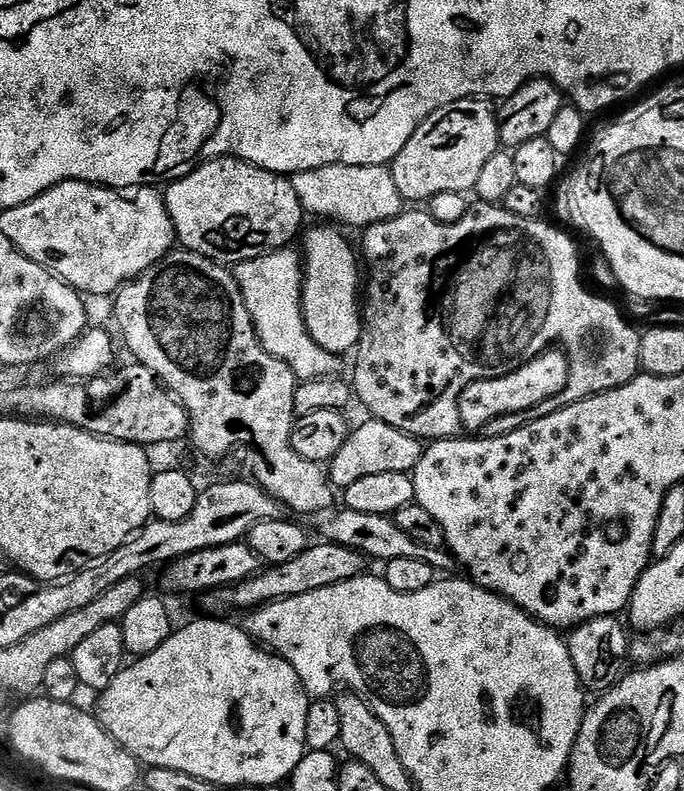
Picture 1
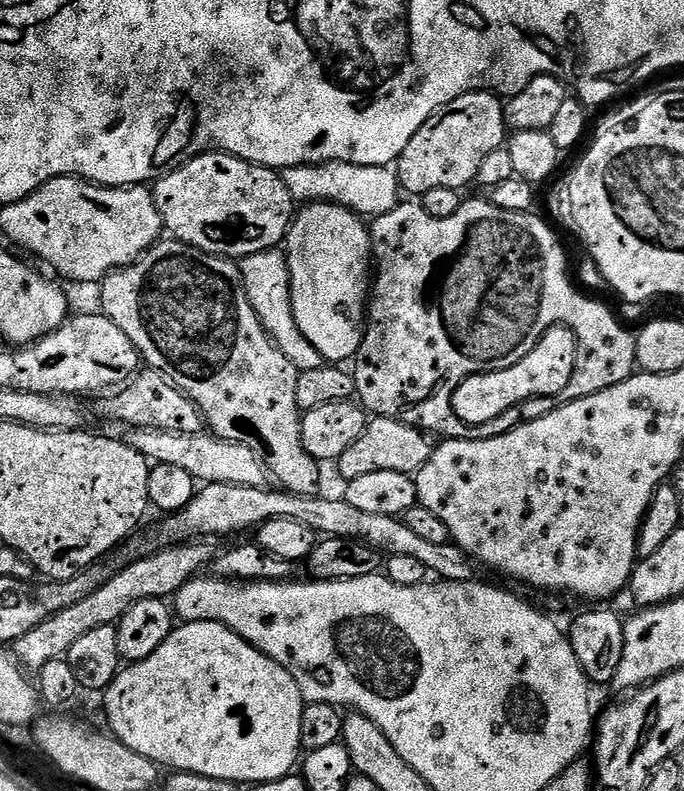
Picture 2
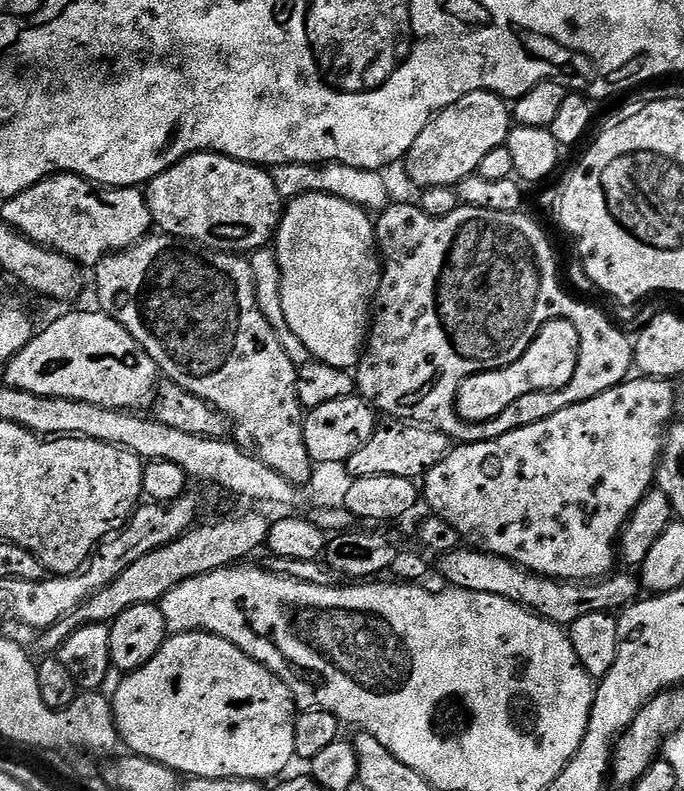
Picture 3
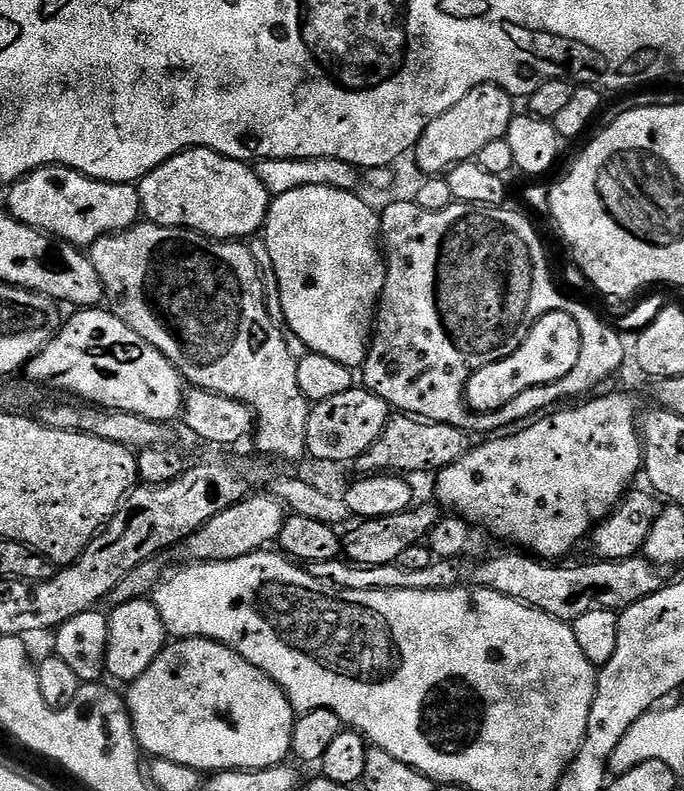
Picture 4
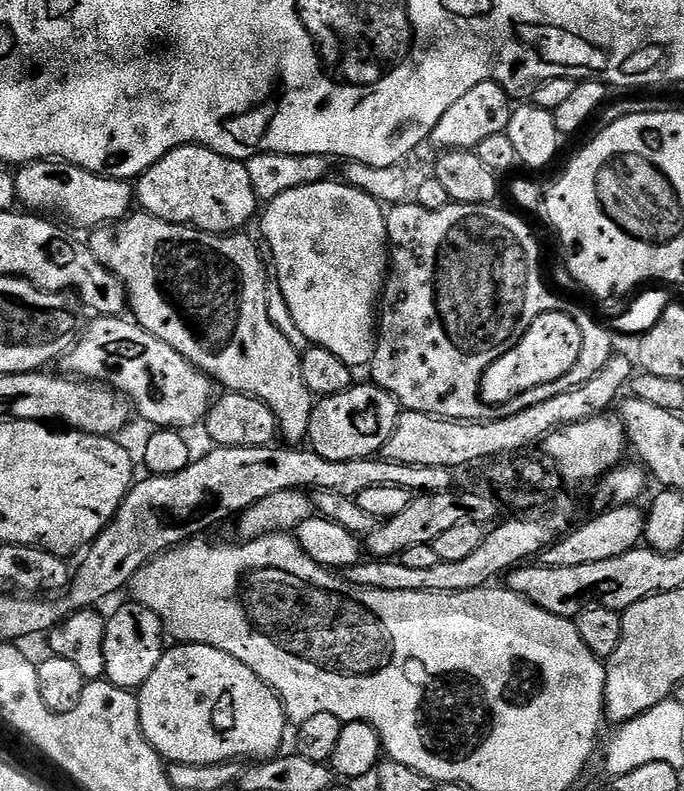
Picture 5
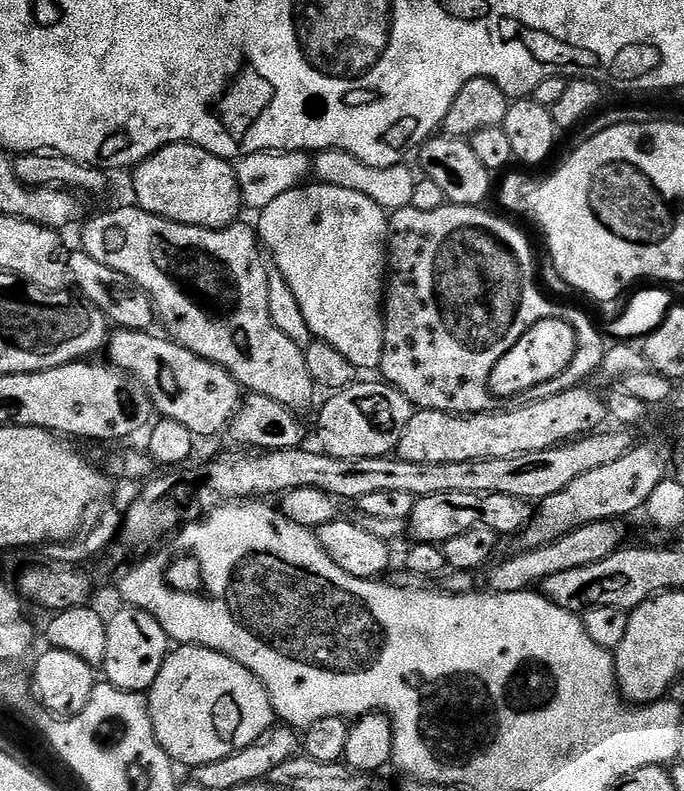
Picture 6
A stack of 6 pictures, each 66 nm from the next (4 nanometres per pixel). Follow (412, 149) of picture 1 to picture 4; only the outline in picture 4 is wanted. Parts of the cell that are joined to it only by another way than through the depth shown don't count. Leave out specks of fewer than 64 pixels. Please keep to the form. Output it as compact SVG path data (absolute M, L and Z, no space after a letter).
M483 84L470 90L470 94L466 94L466 98L458 102L458 106L434 118L434 122L426 126L414 149L416 164L425 172L423 175L436 178L447 174L457 164L475 161L479 152L490 142L505 139L512 117L518 112L518 108L512 104L515 104L514 98L506 90L502 90L496 84Z

